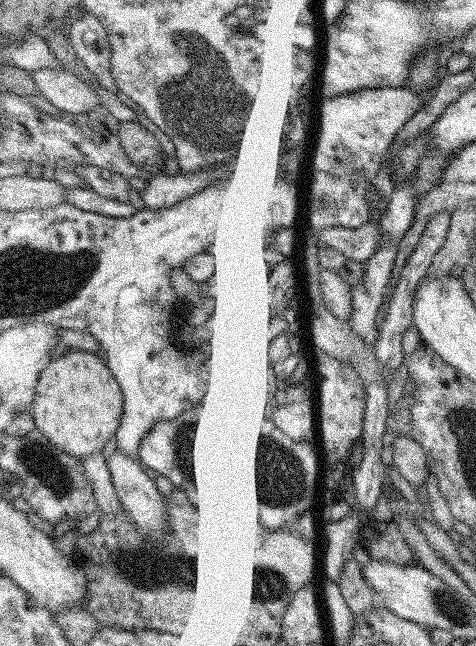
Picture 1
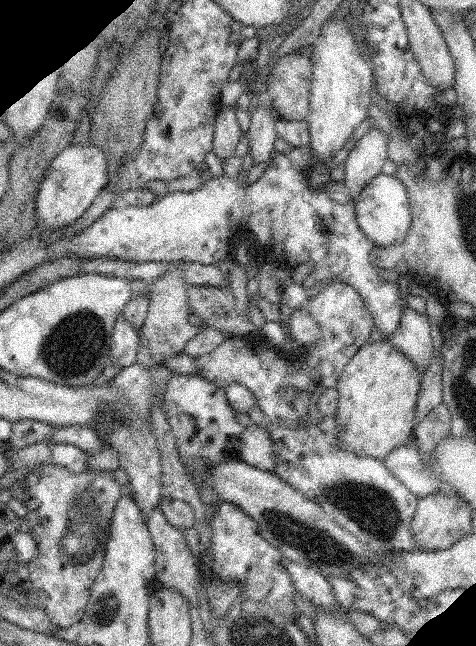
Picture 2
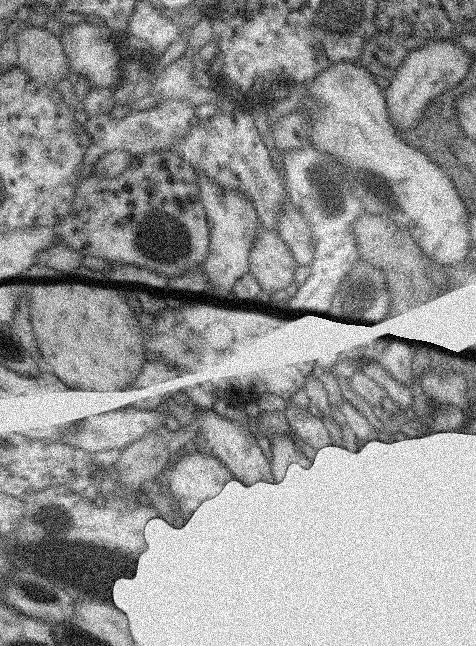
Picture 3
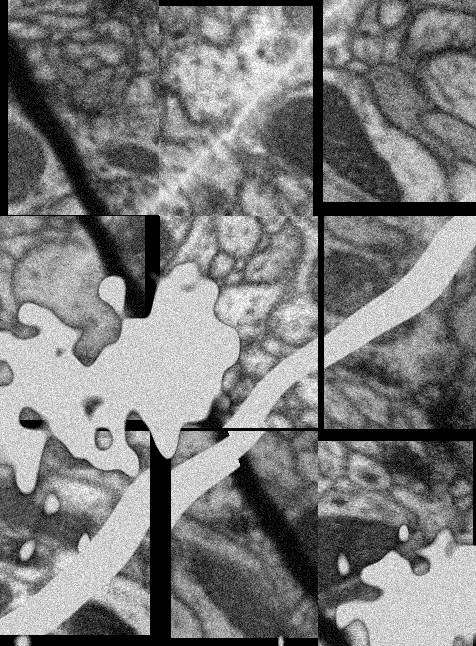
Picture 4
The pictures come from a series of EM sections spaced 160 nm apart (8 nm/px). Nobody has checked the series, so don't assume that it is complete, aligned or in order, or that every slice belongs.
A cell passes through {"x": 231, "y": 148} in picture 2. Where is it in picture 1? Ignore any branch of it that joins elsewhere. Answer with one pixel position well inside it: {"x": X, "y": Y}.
{"x": 408, "y": 458}

